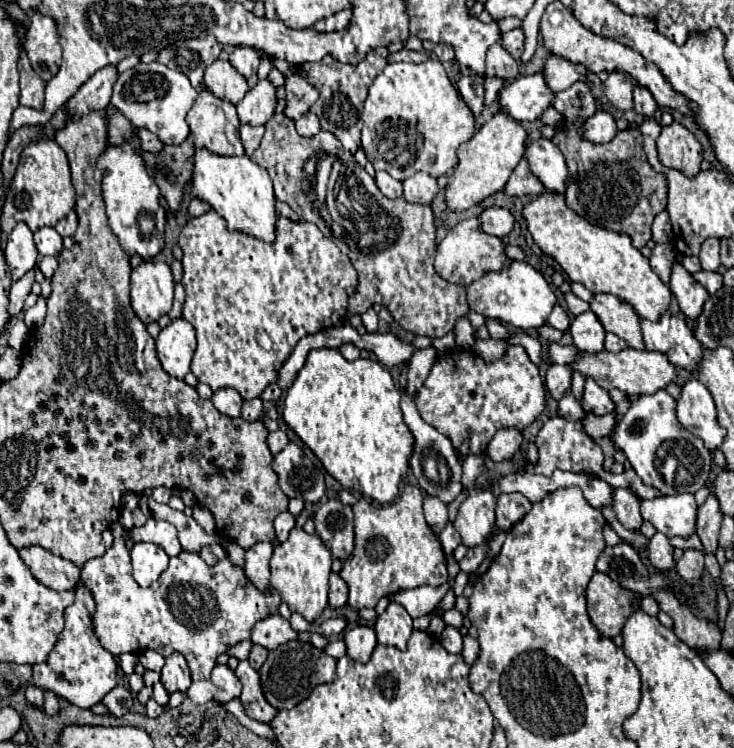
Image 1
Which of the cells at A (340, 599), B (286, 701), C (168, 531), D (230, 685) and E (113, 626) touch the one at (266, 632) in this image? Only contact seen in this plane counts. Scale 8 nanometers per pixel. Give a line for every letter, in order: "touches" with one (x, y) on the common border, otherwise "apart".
A: apart
B: touches (283, 643)
C: apart
D: apart
E: touches (259, 620)

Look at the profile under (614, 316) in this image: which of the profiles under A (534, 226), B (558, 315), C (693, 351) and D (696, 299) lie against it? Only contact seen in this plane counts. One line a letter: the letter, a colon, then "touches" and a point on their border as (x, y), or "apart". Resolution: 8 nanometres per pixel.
A: touches (621, 301)
B: apart
C: touches (641, 333)
D: apart

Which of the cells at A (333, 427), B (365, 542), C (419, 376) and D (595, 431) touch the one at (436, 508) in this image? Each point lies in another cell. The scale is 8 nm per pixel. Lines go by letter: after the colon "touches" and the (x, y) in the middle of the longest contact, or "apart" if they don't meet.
A: apart
B: touches (425, 518)
C: apart
D: apart

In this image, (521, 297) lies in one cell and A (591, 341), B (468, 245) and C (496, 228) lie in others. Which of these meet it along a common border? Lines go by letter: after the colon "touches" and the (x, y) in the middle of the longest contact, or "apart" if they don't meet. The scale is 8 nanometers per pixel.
A: apart
B: touches (487, 271)
C: apart

